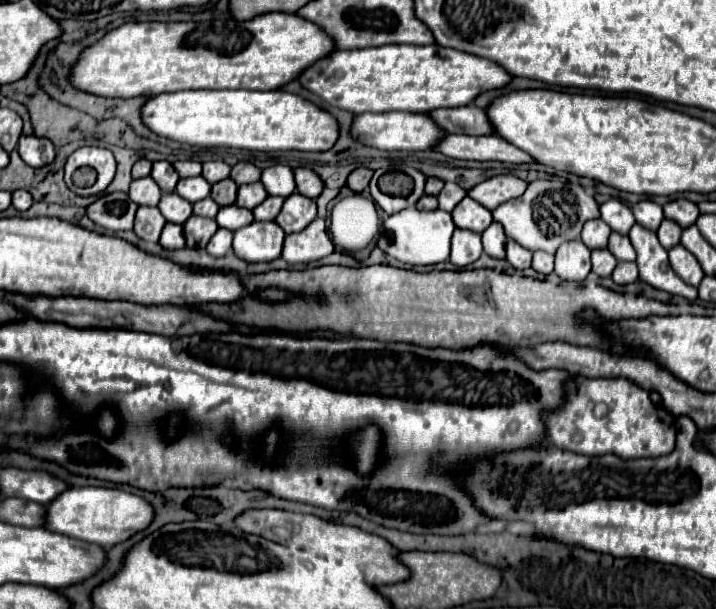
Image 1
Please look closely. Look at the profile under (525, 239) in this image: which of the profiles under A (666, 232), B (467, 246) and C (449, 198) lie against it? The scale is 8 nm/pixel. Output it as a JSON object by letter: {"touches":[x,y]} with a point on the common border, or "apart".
{"A":"apart","B":"apart","C":"apart"}

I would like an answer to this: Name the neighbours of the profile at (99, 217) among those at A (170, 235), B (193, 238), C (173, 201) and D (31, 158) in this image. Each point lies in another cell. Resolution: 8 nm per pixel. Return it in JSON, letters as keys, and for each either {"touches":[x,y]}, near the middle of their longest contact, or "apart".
{"A":"apart","B":"apart","C":"apart","D":"apart"}

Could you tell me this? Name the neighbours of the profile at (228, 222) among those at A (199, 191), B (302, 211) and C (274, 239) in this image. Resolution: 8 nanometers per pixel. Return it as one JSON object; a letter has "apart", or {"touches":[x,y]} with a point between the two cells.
{"A":"apart","B":"apart","C":{"touches":[243,226]}}

